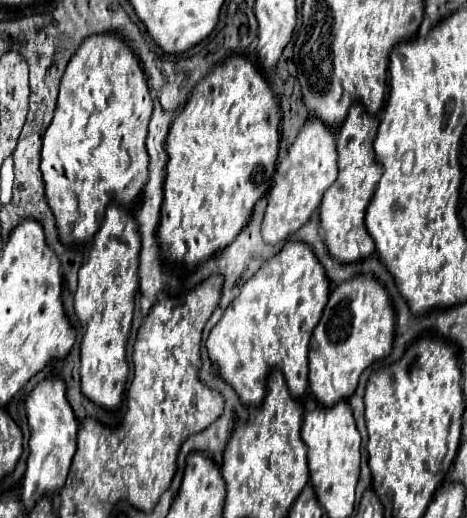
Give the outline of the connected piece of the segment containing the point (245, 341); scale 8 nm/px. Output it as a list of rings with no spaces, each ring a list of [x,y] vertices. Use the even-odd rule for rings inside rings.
[[[286,241],[284,247],[278,251],[278,255],[268,259],[256,271],[256,275],[242,285],[240,295],[226,307],[222,319],[210,331],[206,349],[208,349],[210,359],[220,367],[220,375],[224,377],[224,381],[234,387],[234,391],[240,395],[244,405],[262,403],[262,395],[266,389],[266,375],[272,367],[284,373],[288,391],[290,395],[294,395],[294,399],[300,399],[306,393],[308,389],[308,343],[322,315],[328,293],[330,293],[330,283],[324,273],[324,267],[320,265],[312,247],[308,247],[302,241]]]

